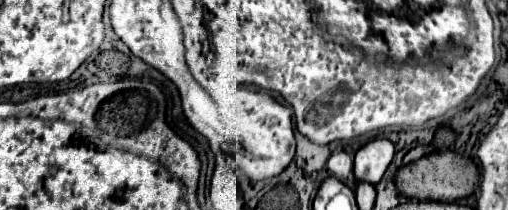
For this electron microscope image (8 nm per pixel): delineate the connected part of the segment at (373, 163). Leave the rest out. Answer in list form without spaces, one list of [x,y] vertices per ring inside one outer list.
[[[374,139],[358,149],[354,159],[354,175],[358,181],[376,185],[394,157],[394,145],[390,139]]]

